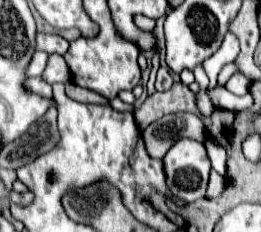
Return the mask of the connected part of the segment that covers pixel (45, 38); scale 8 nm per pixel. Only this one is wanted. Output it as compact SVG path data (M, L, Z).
M38 33L36 35L36 49L38 51L46 51L46 53L58 53L64 55L64 51L68 49L68 41L60 35L46 35L46 33Z

